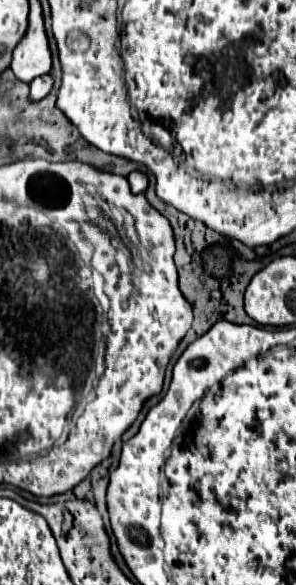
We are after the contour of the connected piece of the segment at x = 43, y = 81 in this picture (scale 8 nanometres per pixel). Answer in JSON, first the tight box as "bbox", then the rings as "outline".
{"bbox":[30,73,54,101],"outline":[[[50,73],[40,75],[38,79],[34,79],[34,81],[30,83],[30,97],[32,97],[34,101],[44,99],[44,97],[52,91],[52,87],[54,87],[54,79],[52,79],[52,75],[50,75]]]}

